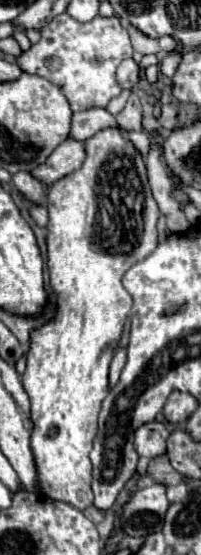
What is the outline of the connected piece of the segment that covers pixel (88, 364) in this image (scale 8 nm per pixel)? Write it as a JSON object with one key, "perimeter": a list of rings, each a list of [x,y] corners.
{"perimeter":[[[118,127],[114,129],[100,129],[94,137],[84,141],[84,149],[86,149],[86,159],[82,163],[80,169],[72,171],[70,175],[62,177],[60,181],[56,181],[46,195],[46,209],[50,215],[48,221],[48,237],[46,237],[46,245],[48,245],[48,273],[50,273],[50,287],[56,293],[56,315],[44,323],[38,329],[32,329],[30,333],[30,351],[26,355],[26,371],[22,375],[22,383],[24,389],[30,397],[32,403],[32,421],[34,421],[34,431],[32,431],[32,451],[34,451],[34,459],[36,459],[36,467],[38,467],[38,477],[40,477],[40,493],[50,497],[50,499],[58,499],[64,503],[74,505],[76,509],[86,509],[92,505],[94,501],[94,493],[90,487],[92,481],[92,463],[90,463],[90,449],[92,449],[92,441],[96,437],[96,429],[98,429],[98,413],[102,407],[102,401],[108,393],[108,367],[114,355],[114,349],[120,341],[124,323],[128,319],[130,307],[132,307],[132,297],[130,293],[122,287],[122,275],[130,269],[130,265],[136,265],[138,261],[144,261],[158,245],[158,233],[156,233],[156,223],[160,219],[160,211],[156,207],[156,201],[150,193],[148,187],[148,177],[146,177],[146,161],[142,157],[142,153],[138,153],[138,149],[134,149],[134,145],[130,145],[130,141],[126,141],[126,137],[122,137],[122,131]]]}

